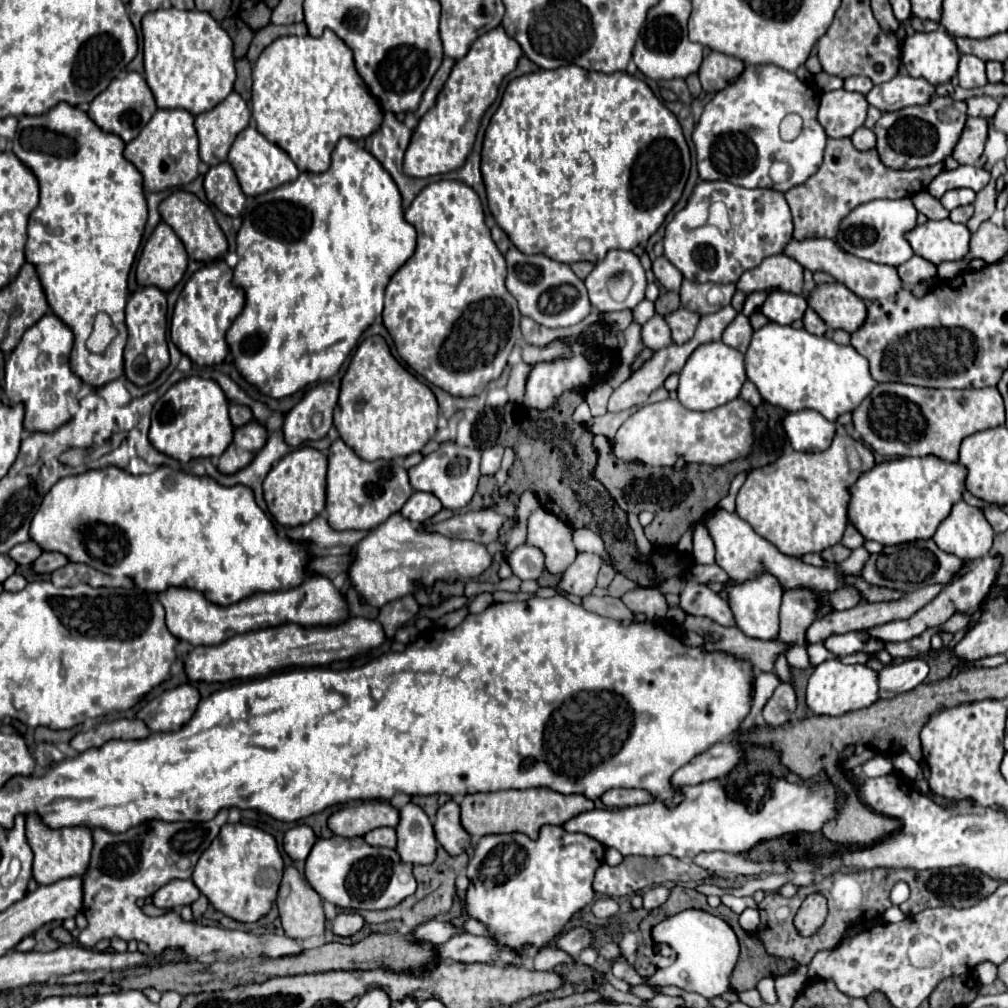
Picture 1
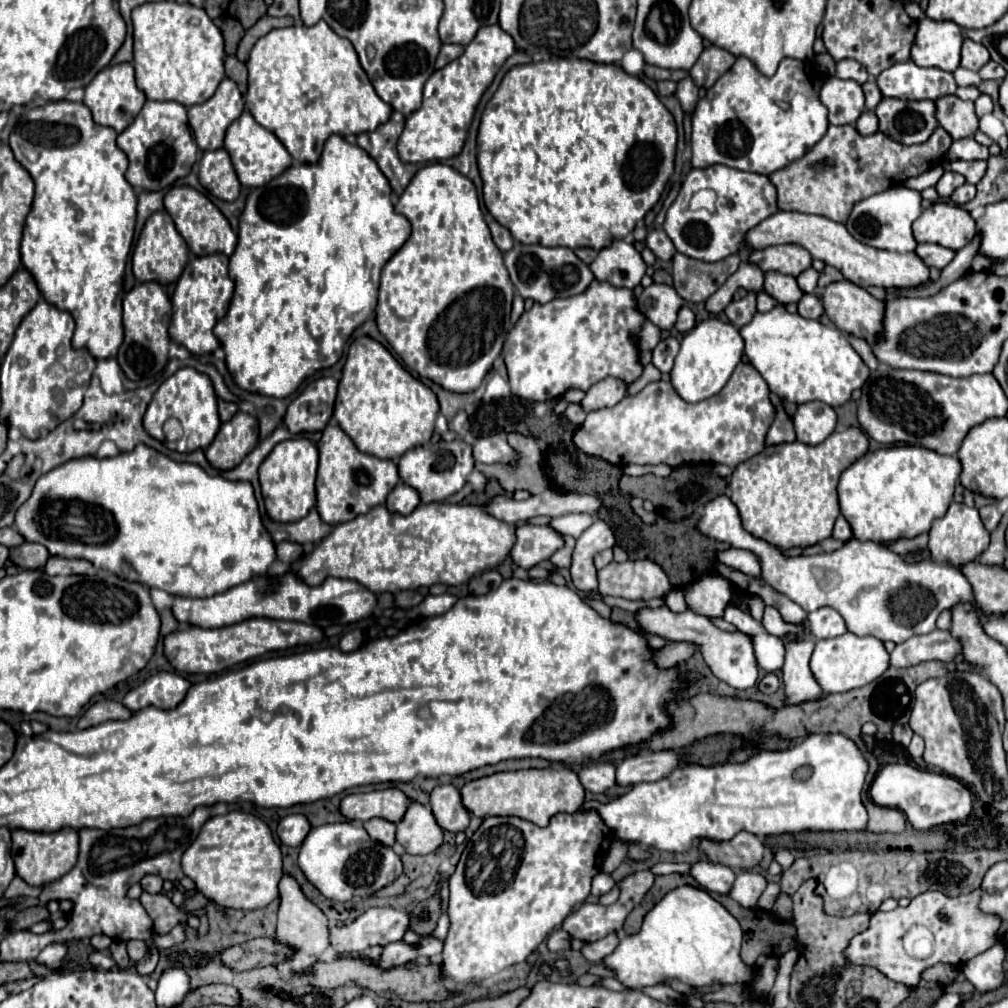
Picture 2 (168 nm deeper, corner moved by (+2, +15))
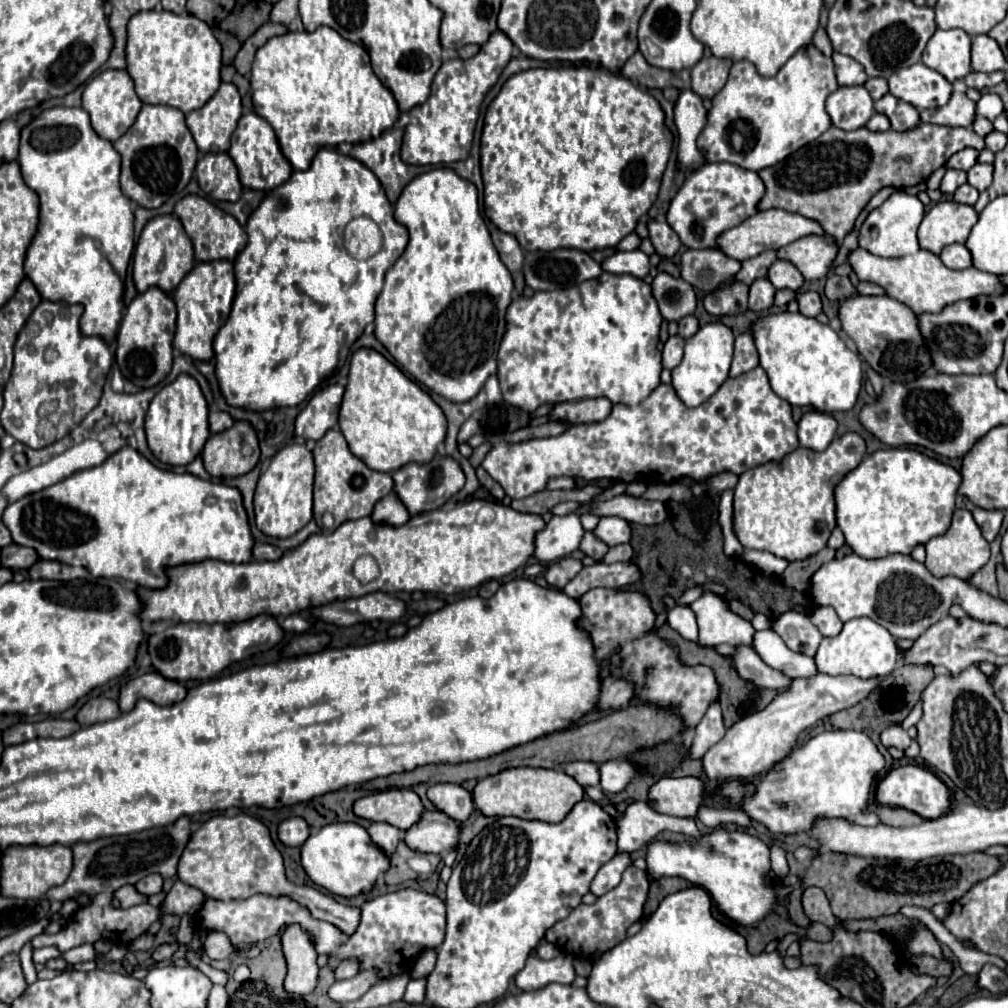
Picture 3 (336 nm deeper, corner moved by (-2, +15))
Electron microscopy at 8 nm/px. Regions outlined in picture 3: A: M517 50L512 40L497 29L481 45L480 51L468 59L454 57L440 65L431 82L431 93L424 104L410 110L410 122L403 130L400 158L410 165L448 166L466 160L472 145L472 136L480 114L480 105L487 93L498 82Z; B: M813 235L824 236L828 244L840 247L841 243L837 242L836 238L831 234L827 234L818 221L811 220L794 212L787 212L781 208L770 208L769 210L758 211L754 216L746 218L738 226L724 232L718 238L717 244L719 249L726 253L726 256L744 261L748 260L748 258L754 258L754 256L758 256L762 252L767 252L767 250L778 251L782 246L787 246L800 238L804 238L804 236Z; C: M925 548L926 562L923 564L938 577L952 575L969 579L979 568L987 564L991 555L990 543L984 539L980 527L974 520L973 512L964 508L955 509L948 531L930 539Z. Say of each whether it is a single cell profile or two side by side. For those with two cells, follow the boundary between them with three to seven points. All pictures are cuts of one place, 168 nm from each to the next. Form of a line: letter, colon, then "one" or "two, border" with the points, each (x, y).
A: one
B: one
C: one

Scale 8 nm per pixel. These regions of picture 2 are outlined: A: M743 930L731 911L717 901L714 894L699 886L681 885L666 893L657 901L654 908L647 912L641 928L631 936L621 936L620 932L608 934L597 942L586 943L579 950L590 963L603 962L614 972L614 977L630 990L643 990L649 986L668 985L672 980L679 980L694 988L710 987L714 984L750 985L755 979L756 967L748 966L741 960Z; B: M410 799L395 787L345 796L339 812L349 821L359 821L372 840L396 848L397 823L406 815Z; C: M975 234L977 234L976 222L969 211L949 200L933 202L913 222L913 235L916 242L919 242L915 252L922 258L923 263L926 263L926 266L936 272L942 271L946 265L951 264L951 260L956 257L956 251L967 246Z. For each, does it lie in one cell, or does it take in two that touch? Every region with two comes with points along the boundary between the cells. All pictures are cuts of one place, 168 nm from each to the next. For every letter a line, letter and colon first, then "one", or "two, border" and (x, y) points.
A: two, border (621, 936), (615, 947), (601, 961)
B: two, border (362, 823), (372, 817), (381, 817), (396, 824)
C: two, border (918, 243), (939, 243), (955, 251)

